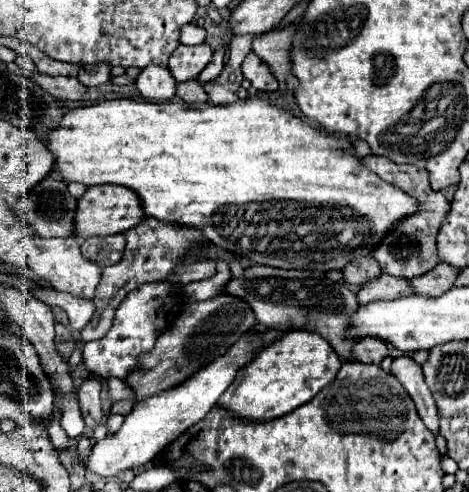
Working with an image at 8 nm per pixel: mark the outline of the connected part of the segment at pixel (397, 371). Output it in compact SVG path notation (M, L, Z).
M408 355L396 357L392 363L392 373L400 379L400 383L404 385L404 389L408 391L408 395L412 397L412 401L416 403L418 415L424 421L424 425L438 435L438 413L436 413L436 405L434 405L434 397L422 377L422 367Z

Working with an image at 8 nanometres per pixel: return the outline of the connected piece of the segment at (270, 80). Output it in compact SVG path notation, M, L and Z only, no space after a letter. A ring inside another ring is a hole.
M250 53L244 59L242 73L256 91L268 91L268 93L278 91L278 81L276 81L274 73L270 73L268 65L264 65L264 61L260 61L260 57L256 57L254 53Z

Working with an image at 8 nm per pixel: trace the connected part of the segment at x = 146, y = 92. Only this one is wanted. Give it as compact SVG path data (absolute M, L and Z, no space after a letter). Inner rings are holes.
M148 65L142 69L142 73L136 79L138 91L146 99L154 101L170 101L176 97L176 79L172 79L172 73L168 67L160 65Z

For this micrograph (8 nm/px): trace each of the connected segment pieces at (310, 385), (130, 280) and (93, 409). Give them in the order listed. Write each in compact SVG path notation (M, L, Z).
M290 331L262 349L252 363L244 365L244 369L236 375L236 381L228 387L228 393L224 393L216 405L226 409L230 417L244 421L262 423L276 419L304 405L322 387L334 381L340 365L340 357L322 335L312 331Z
M146 217L138 227L126 231L124 237L126 237L126 251L124 251L120 263L104 269L100 285L96 289L94 305L100 311L100 321L86 325L86 329L82 331L82 339L84 341L92 341L92 339L104 337L108 333L108 329L112 327L112 317L114 317L116 309L120 307L120 301L132 289L136 289L136 287L140 287L140 285L144 285L148 281L164 281L180 265L180 257L188 249L198 247L200 239L202 239L202 235L196 229L192 229L192 227L182 227L182 225L154 221L154 217Z
M88 377L80 381L78 387L78 401L80 401L80 411L84 413L84 423L86 427L94 425L106 425L108 417L102 411L100 403L100 381L96 377Z

